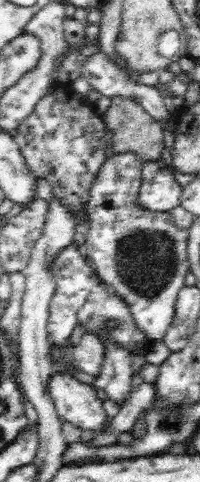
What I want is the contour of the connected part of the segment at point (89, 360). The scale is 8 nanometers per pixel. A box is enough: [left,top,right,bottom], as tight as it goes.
[52,334,105,378]

